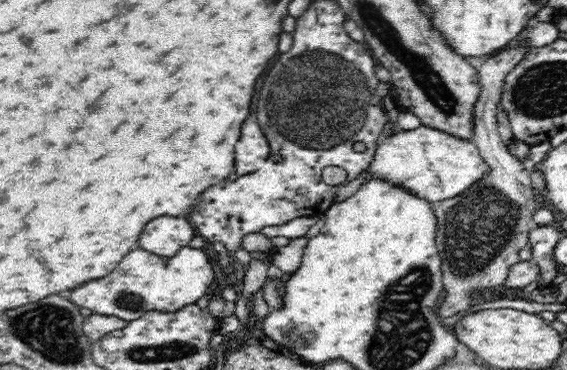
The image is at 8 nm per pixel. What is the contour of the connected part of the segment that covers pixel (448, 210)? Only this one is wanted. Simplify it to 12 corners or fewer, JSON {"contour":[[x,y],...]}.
{"contour":[[516,41],[478,68],[478,182],[433,203],[444,319],[504,286],[529,244],[530,171],[498,132]]}

